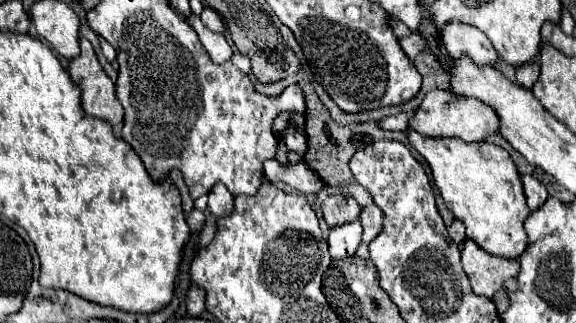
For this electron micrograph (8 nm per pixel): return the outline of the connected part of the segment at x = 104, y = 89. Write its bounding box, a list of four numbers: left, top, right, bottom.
[68,36,122,126]

